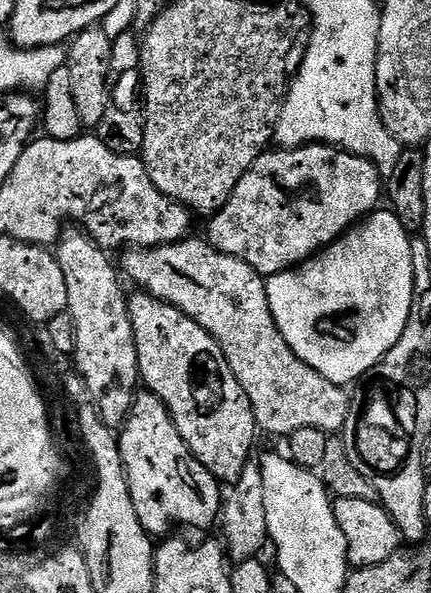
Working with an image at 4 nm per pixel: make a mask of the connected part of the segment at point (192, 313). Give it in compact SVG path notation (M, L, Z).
M189 236L180 242L171 242L165 246L125 249L119 255L120 262L118 258L119 269L127 281L129 278L130 281L137 282L141 291L153 294L163 302L169 302L171 306L177 306L195 322L202 324L202 328L206 328L206 332L210 332L214 340L218 340L230 364L230 372L234 372L234 376L242 384L242 392L246 392L252 405L256 425L263 433L265 430L268 434L287 436L298 432L298 428L318 428L332 436L343 431L344 425L350 421L347 394L349 391L326 380L326 376L314 372L314 368L310 368L292 351L290 344L286 344L270 312L268 288L262 275L250 268L250 264L224 254L211 242L200 238Z

